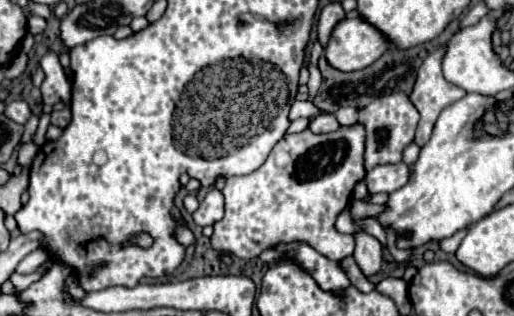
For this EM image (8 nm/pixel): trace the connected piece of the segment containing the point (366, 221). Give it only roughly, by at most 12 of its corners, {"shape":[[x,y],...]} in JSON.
{"shape":[[373,217],[357,221],[357,226],[387,246],[383,227]]}

